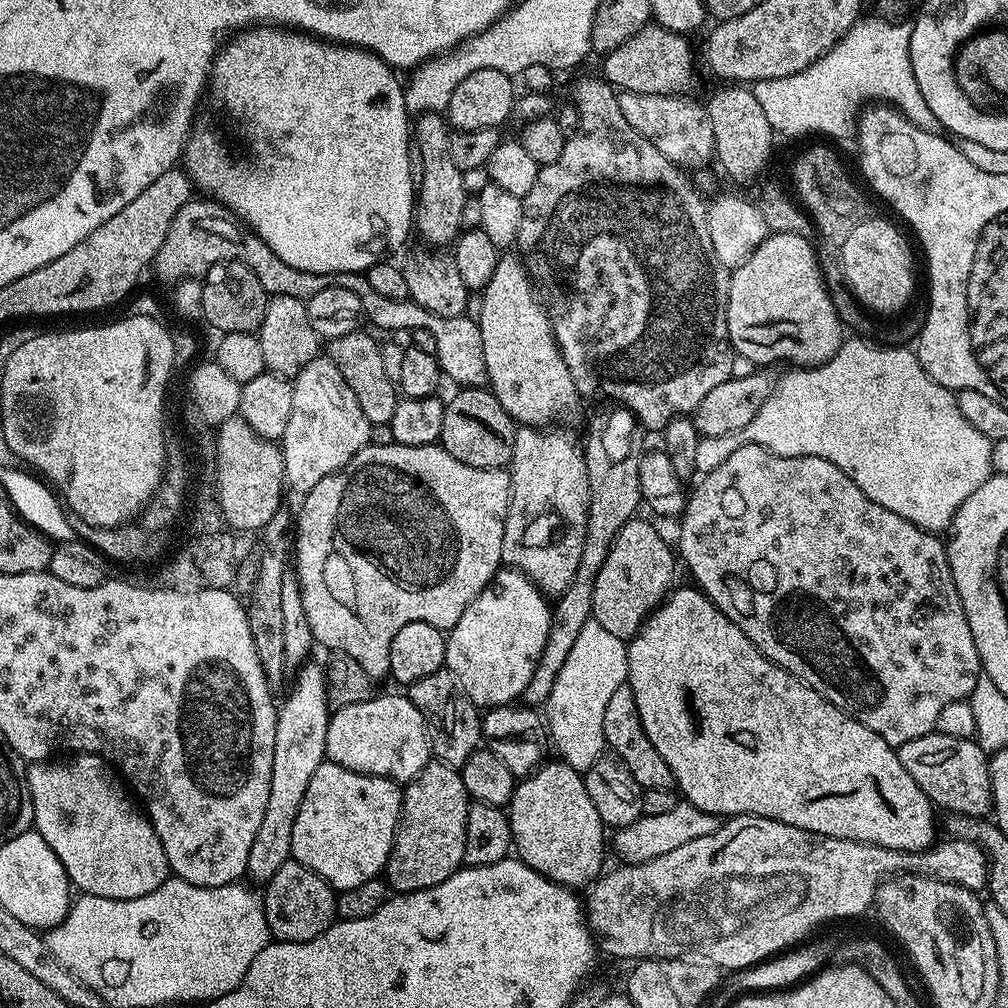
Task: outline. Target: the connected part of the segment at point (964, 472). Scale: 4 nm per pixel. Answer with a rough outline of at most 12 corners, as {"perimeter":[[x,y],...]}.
{"perimeter":[[911,347],[788,370],[742,444],[821,456],[943,533],[992,444]]}

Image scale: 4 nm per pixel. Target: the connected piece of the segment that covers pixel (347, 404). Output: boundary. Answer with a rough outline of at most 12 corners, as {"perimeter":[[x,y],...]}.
{"perimeter":[[327,355],[294,377],[287,487],[314,490],[373,439]]}

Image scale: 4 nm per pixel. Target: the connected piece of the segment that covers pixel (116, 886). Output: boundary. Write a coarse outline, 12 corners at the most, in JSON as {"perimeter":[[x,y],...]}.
{"perimeter":[[103,756],[27,765],[35,831],[81,893],[142,898],[164,846]]}

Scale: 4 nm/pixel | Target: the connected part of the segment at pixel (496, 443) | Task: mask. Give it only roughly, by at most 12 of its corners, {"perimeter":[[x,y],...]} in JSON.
{"perimeter":[[487,387],[444,405],[438,441],[458,462],[501,468],[518,427]]}

